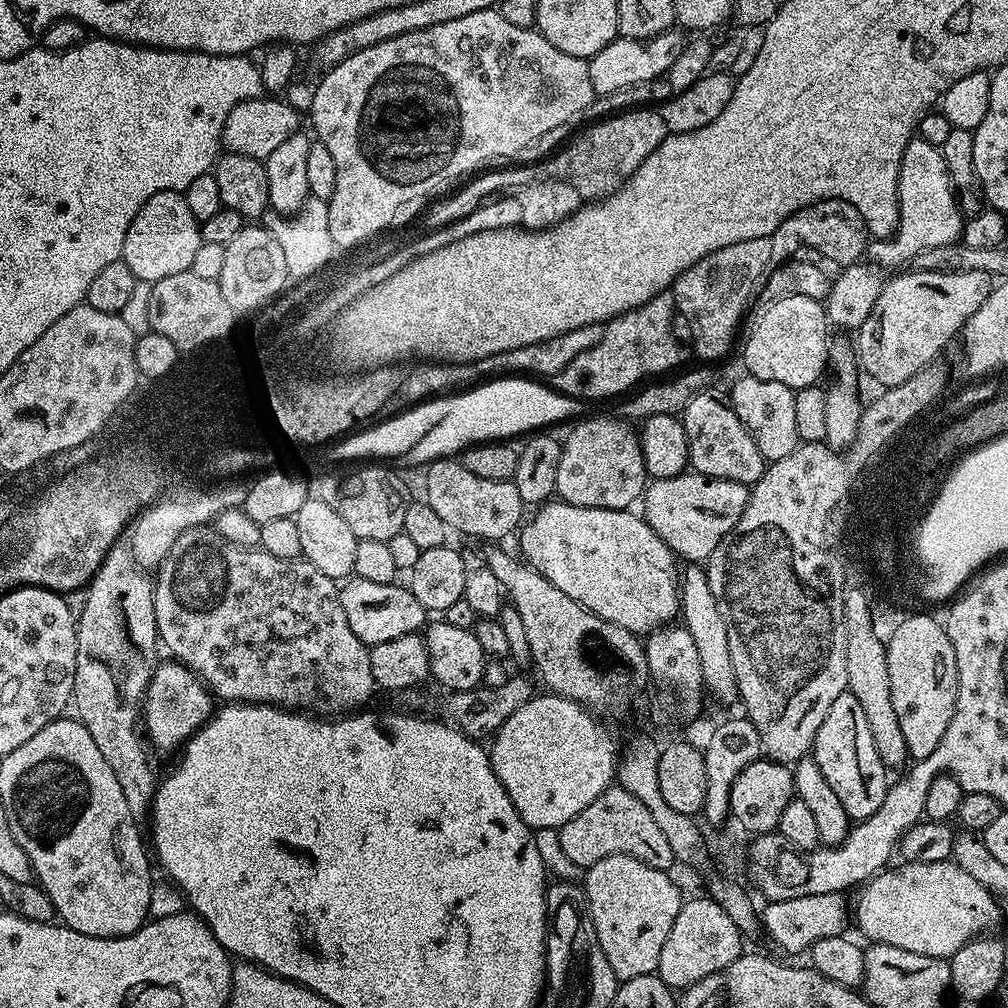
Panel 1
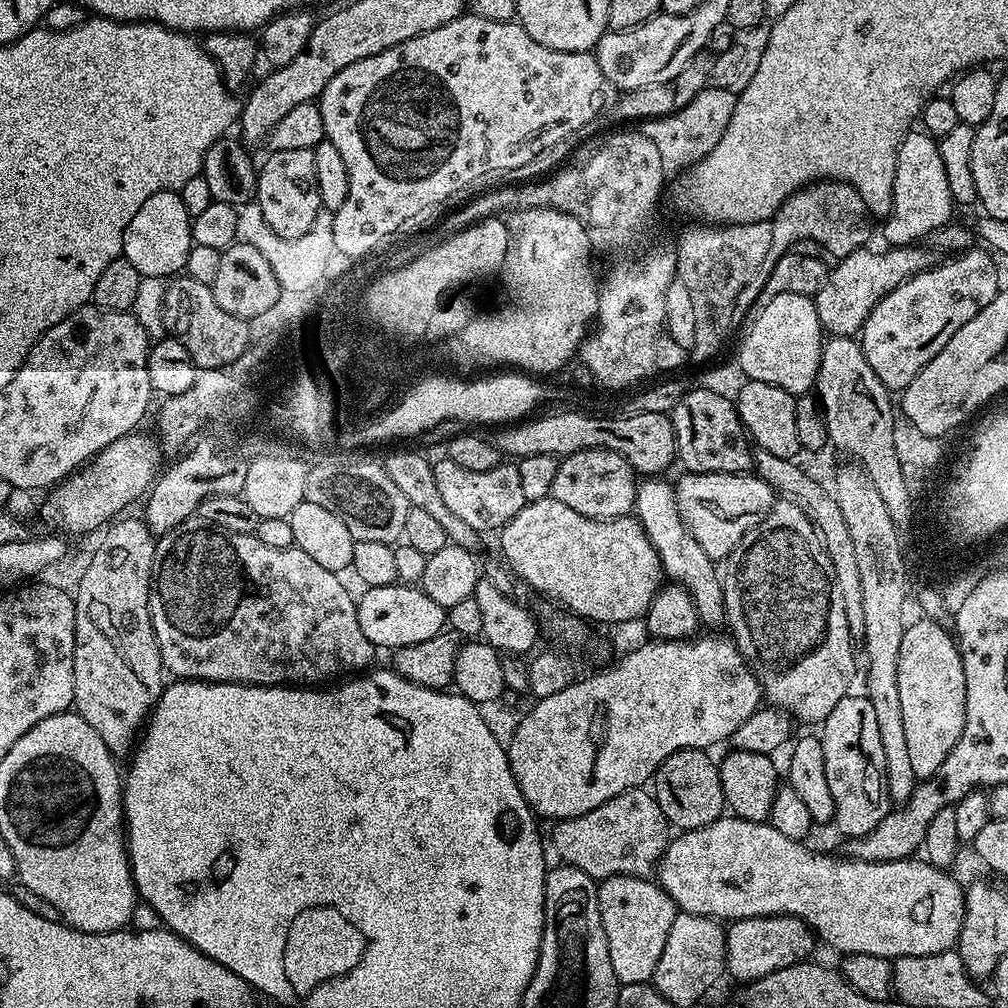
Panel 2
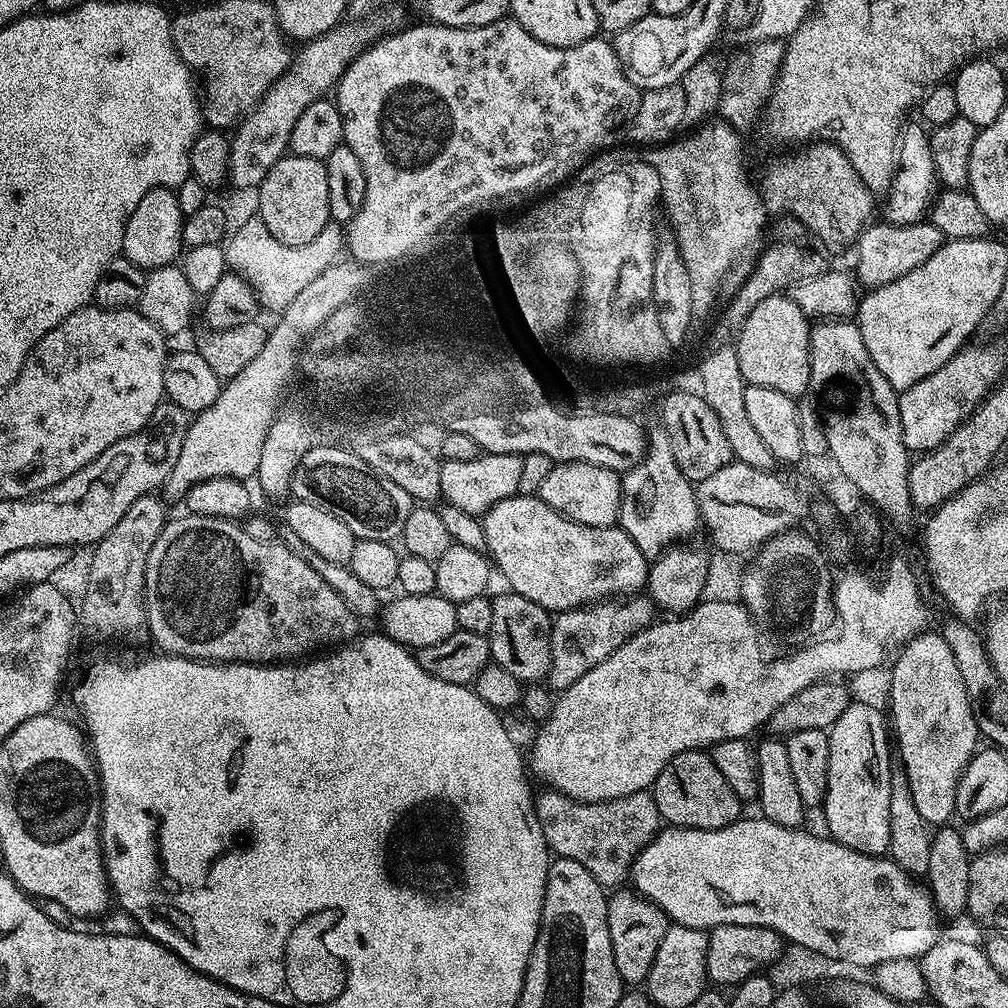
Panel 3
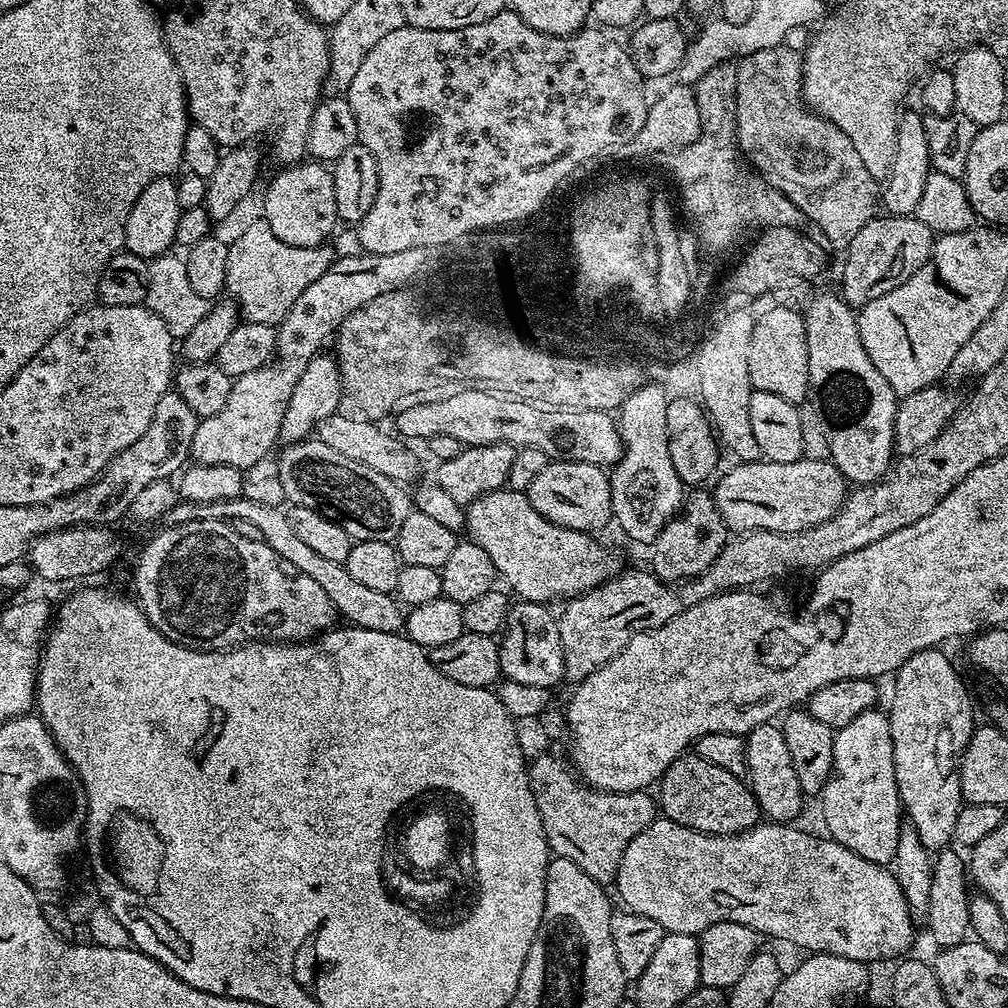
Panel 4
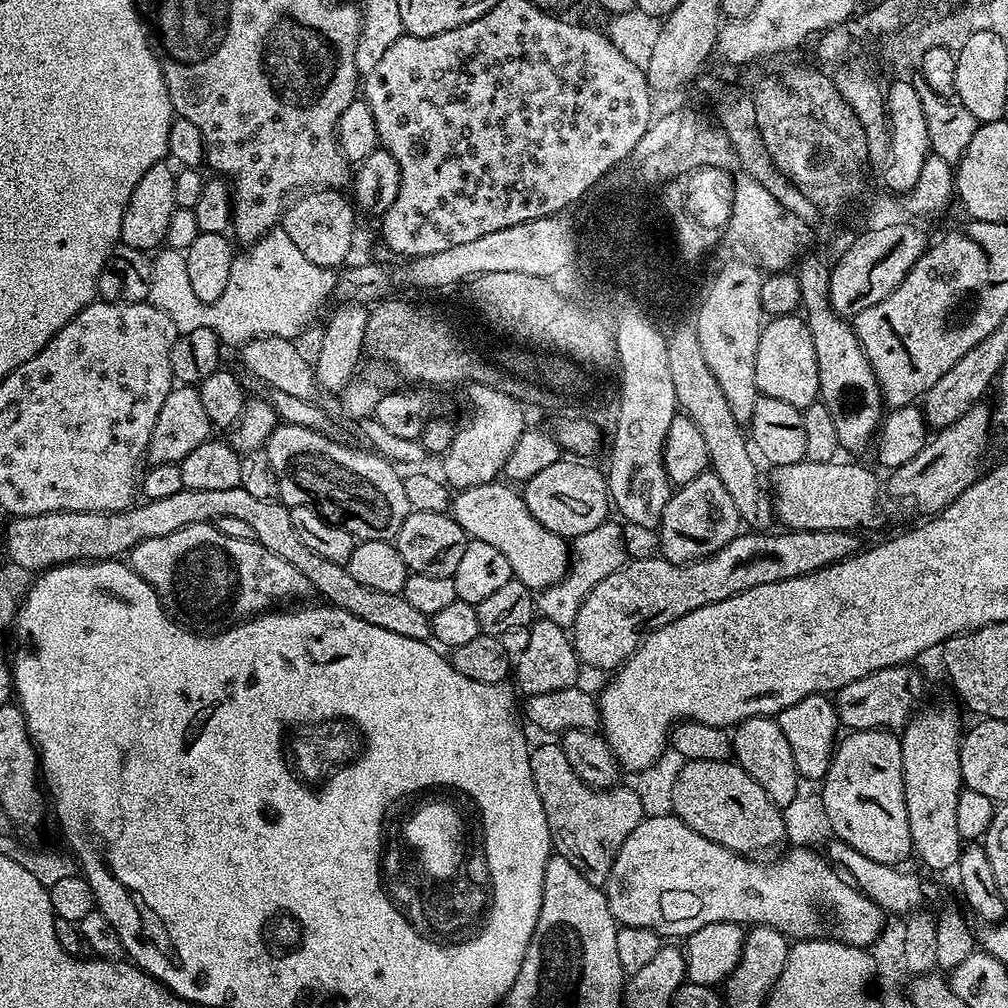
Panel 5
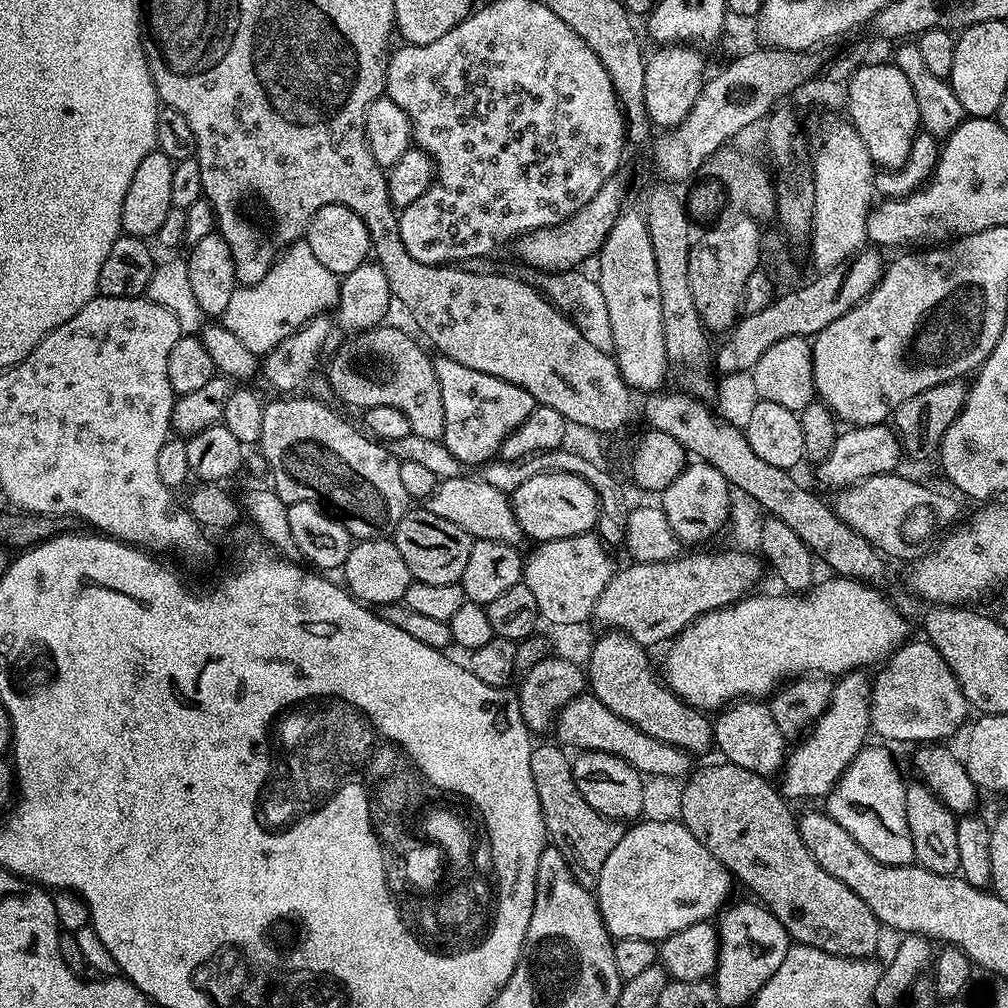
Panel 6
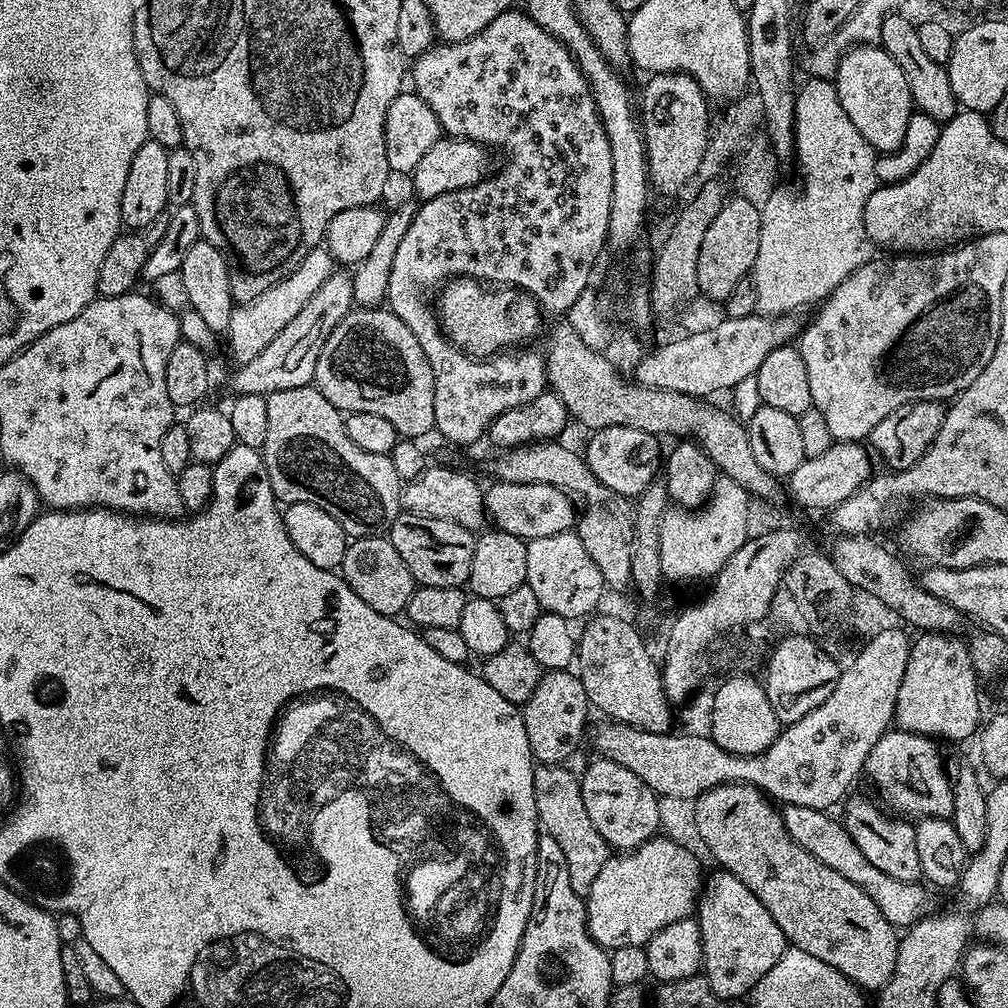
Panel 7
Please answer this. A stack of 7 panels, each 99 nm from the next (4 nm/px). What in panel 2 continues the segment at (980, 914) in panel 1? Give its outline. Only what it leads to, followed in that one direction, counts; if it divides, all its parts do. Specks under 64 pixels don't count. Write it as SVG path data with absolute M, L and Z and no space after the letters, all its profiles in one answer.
M725 814L713 822L709 828L690 828L679 833L680 836L669 843L663 858L658 865L658 883L664 893L671 898L681 912L711 916L721 922L745 920L755 916L797 916L808 923L808 927L821 941L824 940L832 948L837 948L840 954L874 954L895 958L898 956L925 956L947 952L957 947L960 938L960 927L964 921L965 889L954 877L943 868L935 868L927 859L909 858L907 860L891 860L890 862L869 862L859 858L827 856L824 852L811 852L807 843L786 838L786 834L778 834L774 826L767 822L750 822L731 814Z

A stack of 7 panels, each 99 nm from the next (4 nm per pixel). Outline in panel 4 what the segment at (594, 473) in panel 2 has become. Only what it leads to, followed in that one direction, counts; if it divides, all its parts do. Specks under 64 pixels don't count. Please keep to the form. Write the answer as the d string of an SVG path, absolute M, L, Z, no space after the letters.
M558 460L550 462L526 493L529 502L550 522L573 528L579 532L595 533L595 528L604 528L613 519L612 481L609 473L599 464Z

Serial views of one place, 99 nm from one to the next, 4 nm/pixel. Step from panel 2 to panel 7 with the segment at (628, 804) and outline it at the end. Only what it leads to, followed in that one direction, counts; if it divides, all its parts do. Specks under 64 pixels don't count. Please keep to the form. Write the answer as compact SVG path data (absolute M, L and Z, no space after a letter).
M537 763L533 767L534 802L536 803L536 819L539 827L547 836L558 842L562 854L566 854L566 870L570 874L570 886L574 886L577 894L587 897L590 886L594 886L594 878L598 878L598 870L606 866L610 859L610 847L607 840L599 834L594 822L586 812L583 796L580 793L580 781L568 766Z

